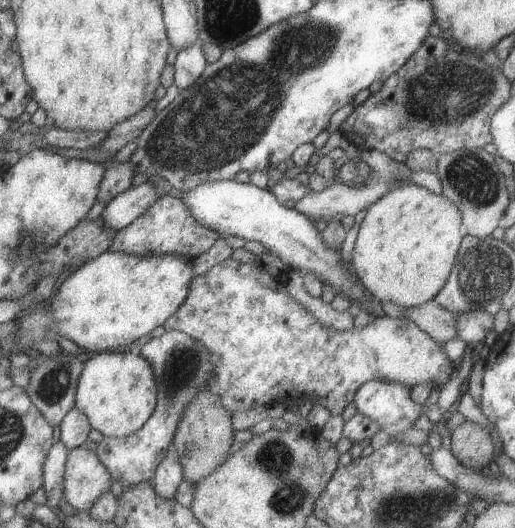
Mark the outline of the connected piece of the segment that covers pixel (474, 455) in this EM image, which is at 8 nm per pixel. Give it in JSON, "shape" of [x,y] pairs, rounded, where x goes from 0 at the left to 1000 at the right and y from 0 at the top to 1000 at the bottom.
{"shape":[[[899,797],[870,818],[874,854],[909,888],[932,894],[961,867],[951,822],[915,797]]]}

